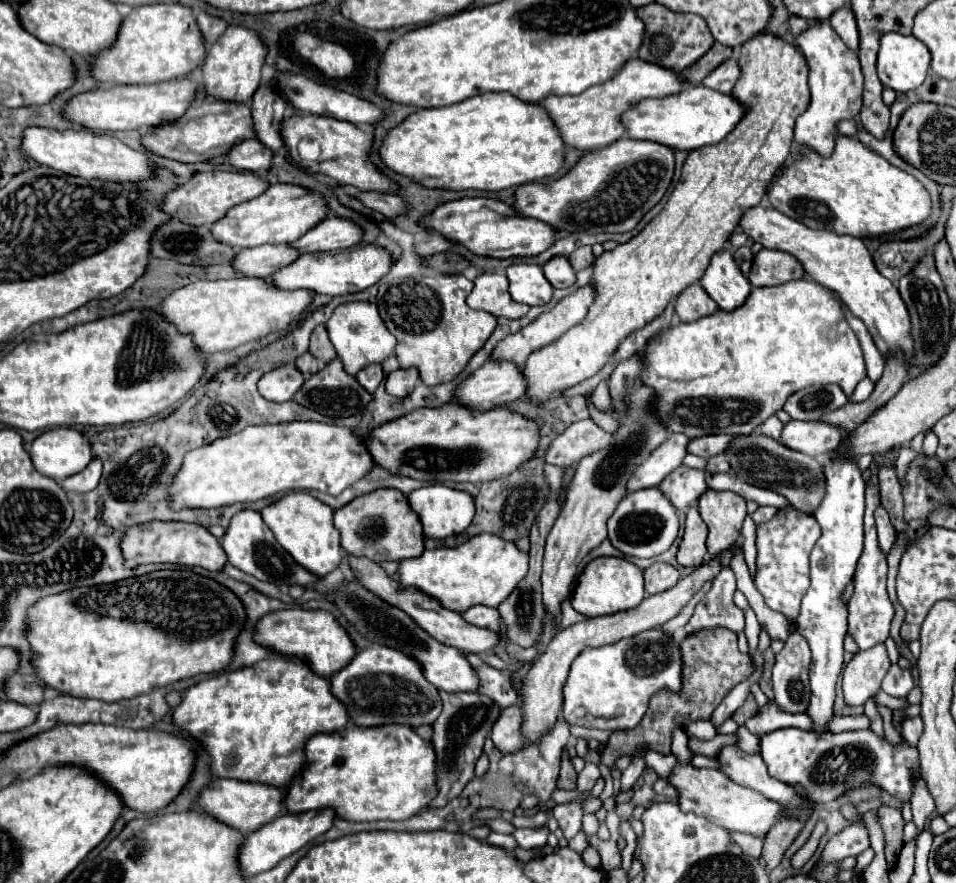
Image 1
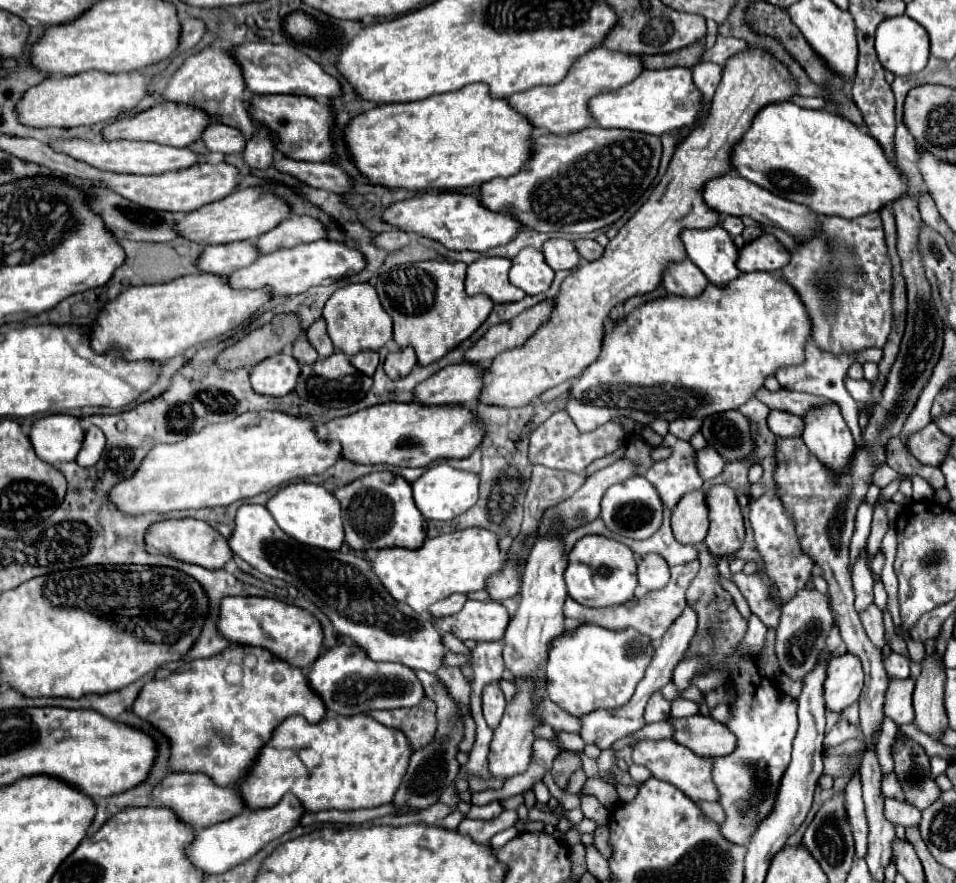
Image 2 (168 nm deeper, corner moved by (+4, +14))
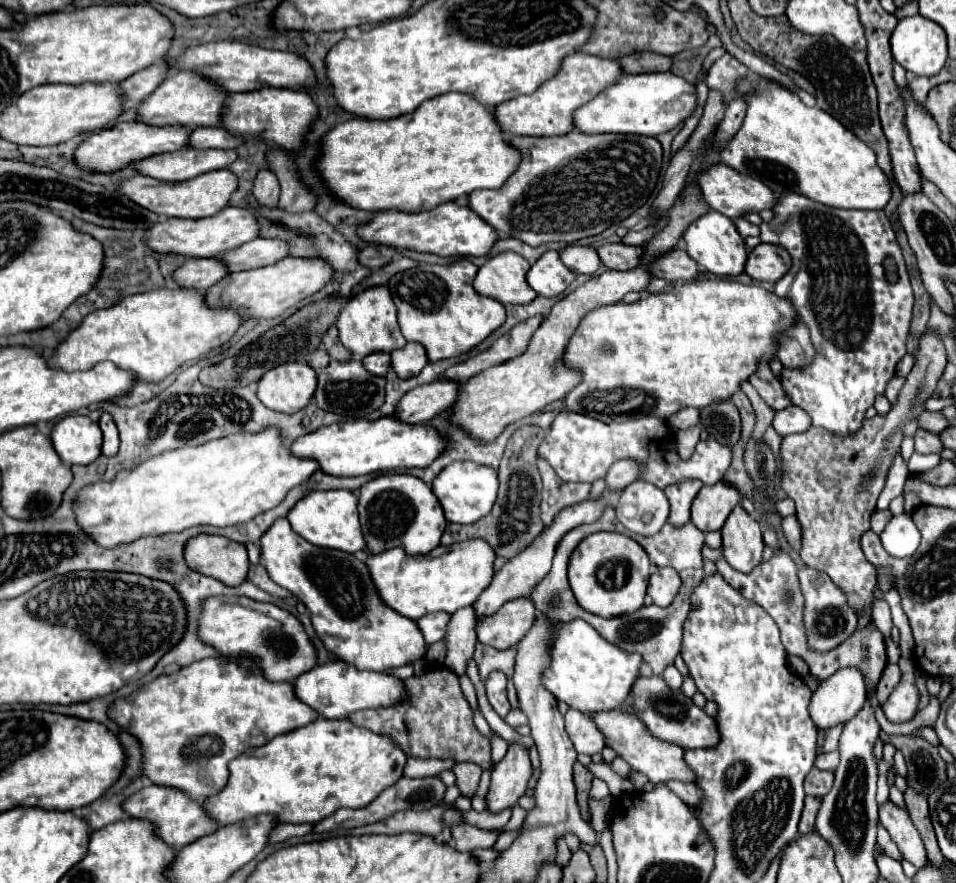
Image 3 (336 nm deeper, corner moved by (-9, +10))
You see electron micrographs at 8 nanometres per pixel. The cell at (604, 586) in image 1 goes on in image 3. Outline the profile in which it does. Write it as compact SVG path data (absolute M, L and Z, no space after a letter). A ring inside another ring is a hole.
M596 532L586 536L570 556L568 580L578 604L602 618L614 618L622 614L632 614L644 604L648 578L650 578L650 558L642 546L616 532Z

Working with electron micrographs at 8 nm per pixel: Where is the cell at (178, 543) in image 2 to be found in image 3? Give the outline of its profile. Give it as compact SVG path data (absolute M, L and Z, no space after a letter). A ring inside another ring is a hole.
M198 534L186 542L186 562L192 570L212 576L226 586L238 586L248 574L246 548L214 534Z

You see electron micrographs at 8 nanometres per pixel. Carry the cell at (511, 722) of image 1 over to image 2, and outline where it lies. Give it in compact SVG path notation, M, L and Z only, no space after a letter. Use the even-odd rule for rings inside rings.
M491 682L483 688L483 716L489 724L489 728L497 728L497 722L501 722L505 710L505 698L497 682Z

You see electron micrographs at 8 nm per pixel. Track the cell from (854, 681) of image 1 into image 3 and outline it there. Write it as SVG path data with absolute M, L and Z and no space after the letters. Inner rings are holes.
M842 668L826 678L812 696L810 716L818 728L846 724L866 702L866 684L858 668Z

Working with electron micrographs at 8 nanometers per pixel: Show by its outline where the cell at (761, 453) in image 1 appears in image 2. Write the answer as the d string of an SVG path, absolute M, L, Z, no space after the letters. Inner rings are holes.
M727 410L723 414L713 414L703 420L701 434L705 436L707 444L713 446L725 460L741 460L753 452L753 436L749 434L749 422L739 410Z

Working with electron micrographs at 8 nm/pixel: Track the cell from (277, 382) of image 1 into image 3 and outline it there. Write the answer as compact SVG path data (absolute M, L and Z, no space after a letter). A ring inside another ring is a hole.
M302 360L268 370L258 382L258 398L264 406L292 414L304 408L316 390L316 372Z

